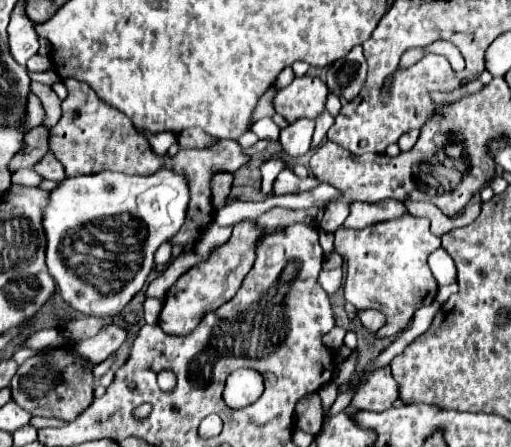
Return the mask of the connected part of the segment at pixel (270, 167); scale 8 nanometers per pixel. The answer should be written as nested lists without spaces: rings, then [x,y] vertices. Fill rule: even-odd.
[[[270,159],[270,161],[266,161],[264,165],[262,165],[262,182],[261,182],[261,190],[271,190],[274,183],[274,179],[276,179],[276,175],[282,171],[286,167],[286,161],[282,161],[282,159]]]

